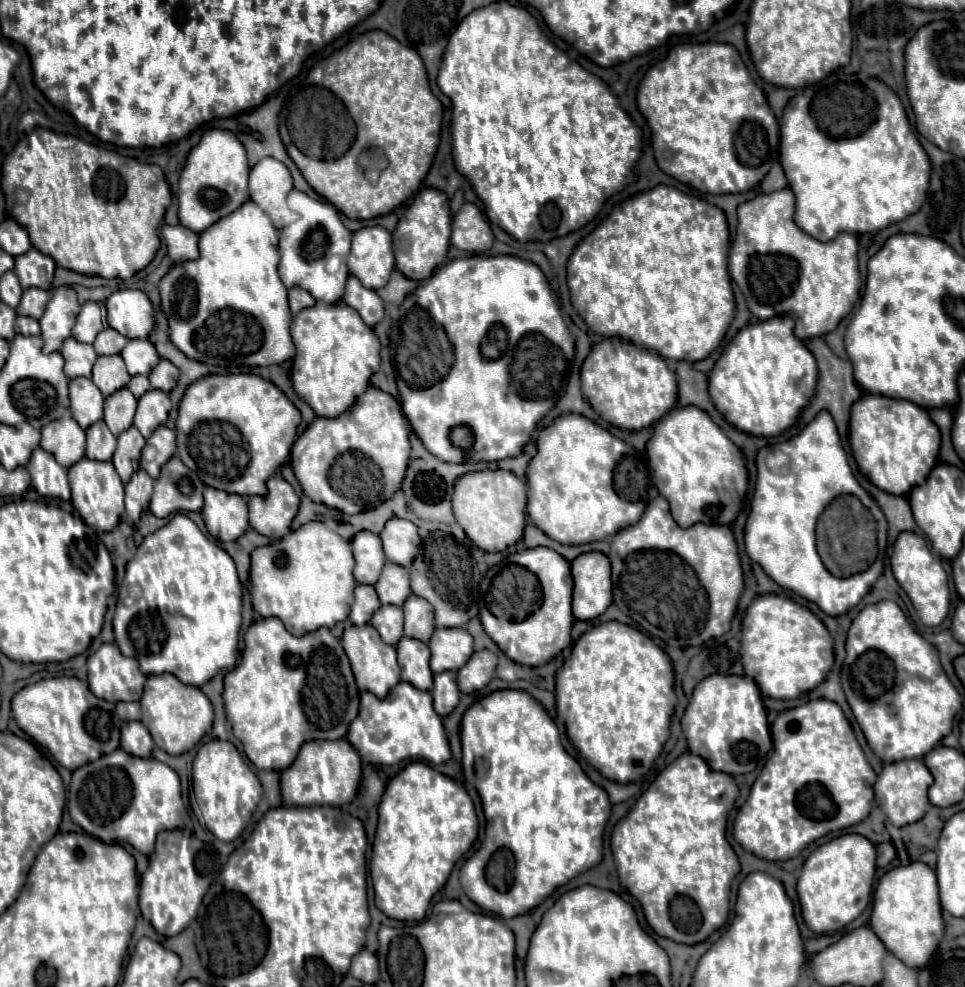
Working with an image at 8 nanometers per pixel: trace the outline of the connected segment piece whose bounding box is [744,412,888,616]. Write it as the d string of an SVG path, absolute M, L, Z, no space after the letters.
M820 412L796 438L774 446L774 450L778 448L790 458L790 464L778 472L766 464L770 446L762 448L756 458L758 480L746 522L746 554L756 560L778 586L818 604L818 608L828 616L842 616L862 600L882 574L882 558L878 558L878 564L872 564L867 571L850 576L850 580L834 580L834 576L822 568L818 552L814 552L814 520L818 520L818 512L822 512L822 508L842 492L854 492L854 496L874 512L880 532L886 532L888 528L886 520L882 520L884 514L878 512L874 498L854 478L836 424L828 412Z

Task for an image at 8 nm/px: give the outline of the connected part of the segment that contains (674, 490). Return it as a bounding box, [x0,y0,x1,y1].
[646,408,748,528]

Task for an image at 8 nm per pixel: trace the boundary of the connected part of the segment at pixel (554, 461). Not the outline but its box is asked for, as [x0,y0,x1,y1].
[526,414,650,546]

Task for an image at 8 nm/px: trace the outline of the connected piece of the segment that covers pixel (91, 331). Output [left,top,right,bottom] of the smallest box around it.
[72,302,104,344]

